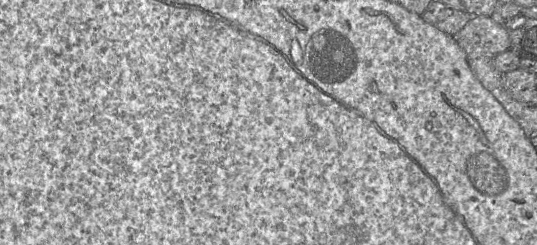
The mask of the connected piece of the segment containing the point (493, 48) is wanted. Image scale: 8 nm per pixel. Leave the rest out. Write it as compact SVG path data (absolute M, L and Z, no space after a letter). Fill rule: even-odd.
M471 16L453 37L469 58L495 56L510 48L507 29L493 17Z

